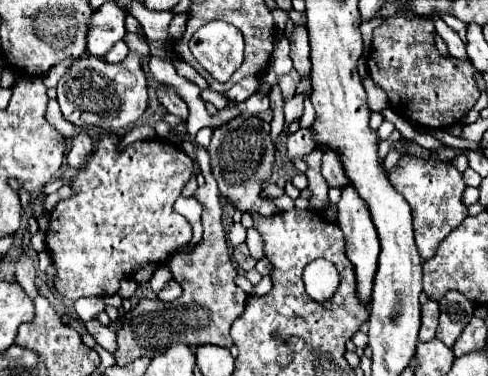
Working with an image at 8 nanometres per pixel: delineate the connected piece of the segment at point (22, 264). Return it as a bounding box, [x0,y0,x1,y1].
[17,254,37,300]

